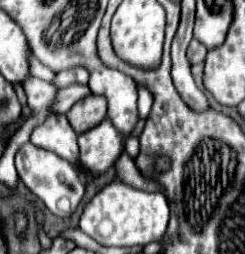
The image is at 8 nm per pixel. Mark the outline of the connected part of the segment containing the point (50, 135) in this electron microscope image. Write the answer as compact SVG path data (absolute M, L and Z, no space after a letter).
M51 115L51 119L45 119L45 123L37 125L31 133L31 143L57 153L59 157L67 159L73 165L77 163L79 157L77 133L67 123L65 115Z

